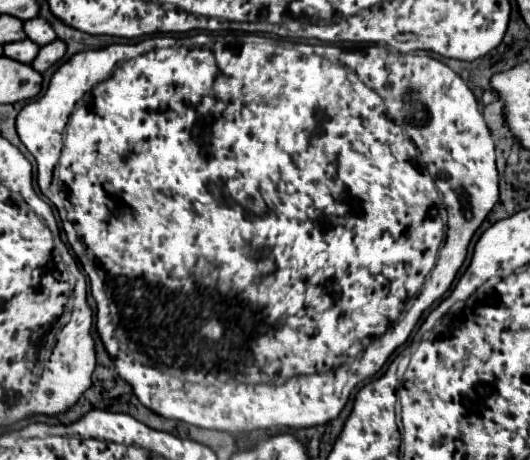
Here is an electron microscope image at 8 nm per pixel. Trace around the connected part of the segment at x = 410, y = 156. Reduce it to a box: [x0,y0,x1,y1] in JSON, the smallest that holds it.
[16,32,498,438]

